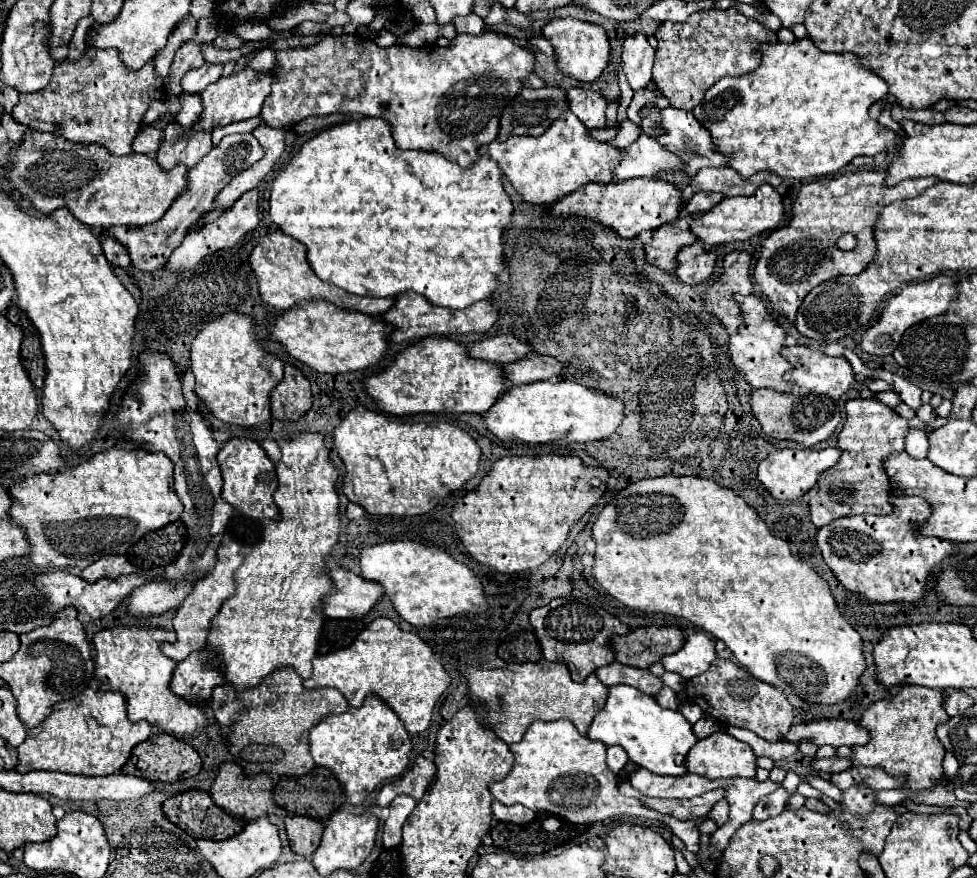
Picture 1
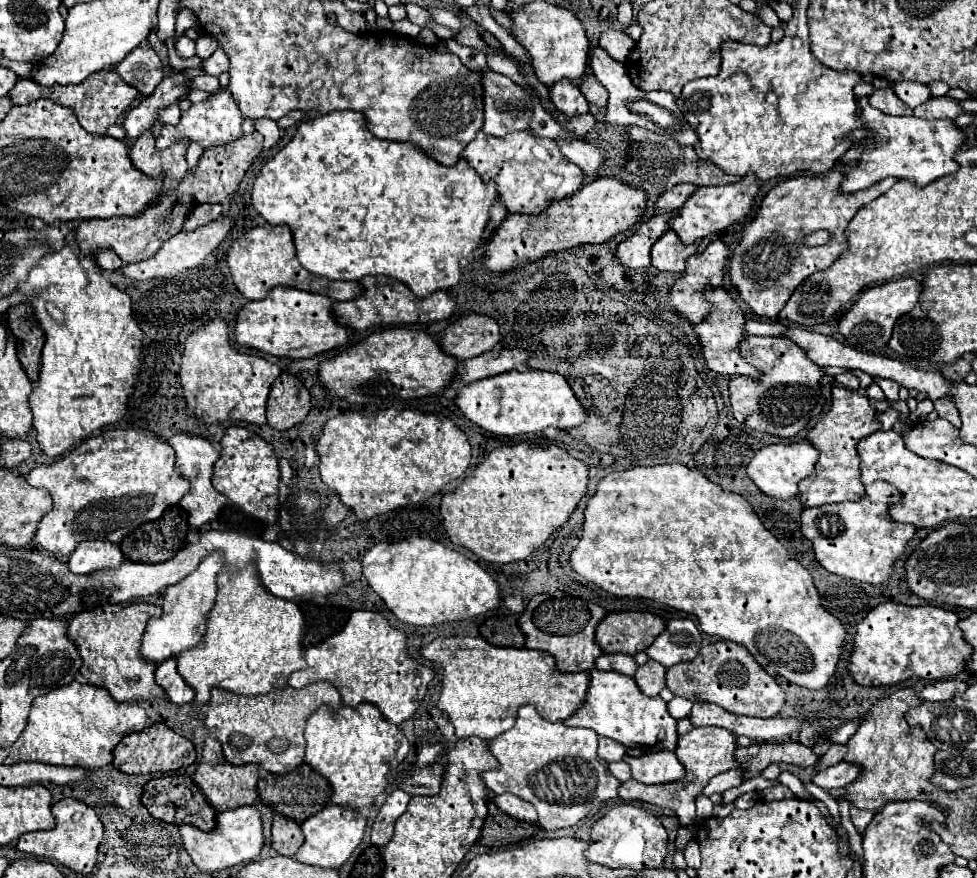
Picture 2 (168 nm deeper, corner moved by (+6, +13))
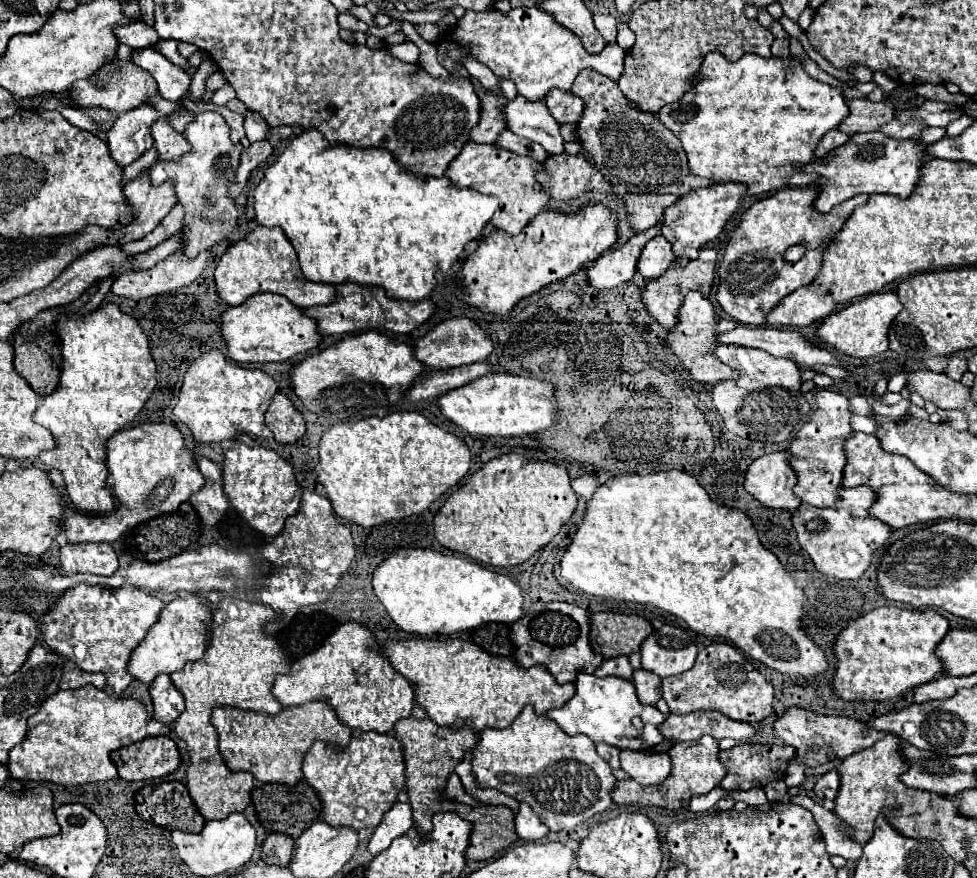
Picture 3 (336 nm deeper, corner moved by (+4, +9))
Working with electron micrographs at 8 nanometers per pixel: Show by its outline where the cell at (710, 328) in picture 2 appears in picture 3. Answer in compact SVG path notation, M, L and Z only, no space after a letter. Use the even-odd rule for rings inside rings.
M689 292L685 296L685 302L681 306L681 314L679 314L679 324L677 330L671 330L667 336L667 344L673 348L673 354L679 358L679 362L691 372L691 376L697 382L707 382L707 384L717 384L723 380L737 380L739 372L729 368L727 364L723 364L721 360L717 360L715 356L715 348L719 346L717 340L717 324L721 322L721 316L717 312L717 308L703 298L701 292Z

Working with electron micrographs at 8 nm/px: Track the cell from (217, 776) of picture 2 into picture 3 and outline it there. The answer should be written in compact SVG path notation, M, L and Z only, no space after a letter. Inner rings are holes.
M223 596L213 612L213 628L205 656L197 662L187 662L183 670L171 674L173 684L183 692L187 702L185 712L175 720L175 732L187 742L191 756L185 786L205 820L221 820L231 812L243 812L251 802L255 778L251 772L233 772L225 766L219 754L219 742L213 738L211 714L219 704L265 714L277 714L281 710L271 688L277 674L291 670L291 662L277 634L265 632L265 626L279 618L281 614L269 605Z

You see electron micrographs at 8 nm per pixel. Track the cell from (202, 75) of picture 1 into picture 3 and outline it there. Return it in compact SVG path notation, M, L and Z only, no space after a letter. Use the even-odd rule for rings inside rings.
M141 104L117 118L115 126L107 132L107 146L119 166L135 162L153 146L151 126L161 118L163 114L151 104Z

